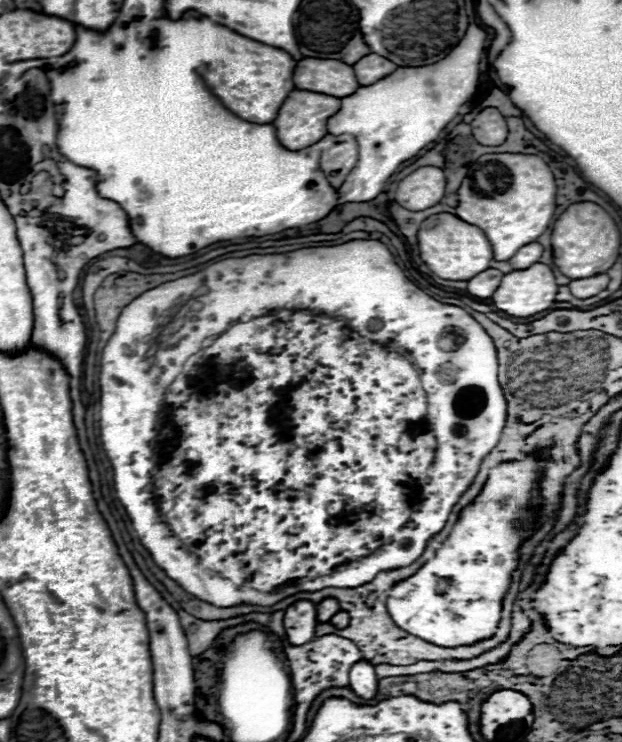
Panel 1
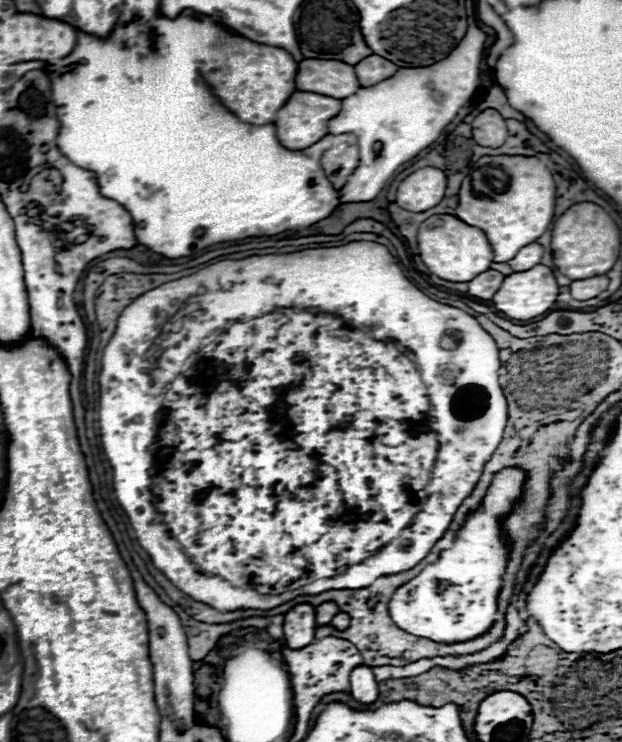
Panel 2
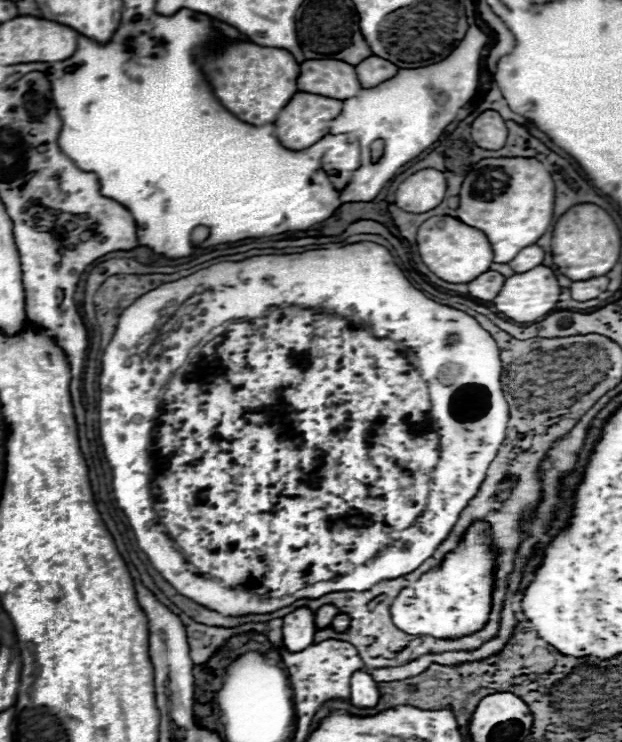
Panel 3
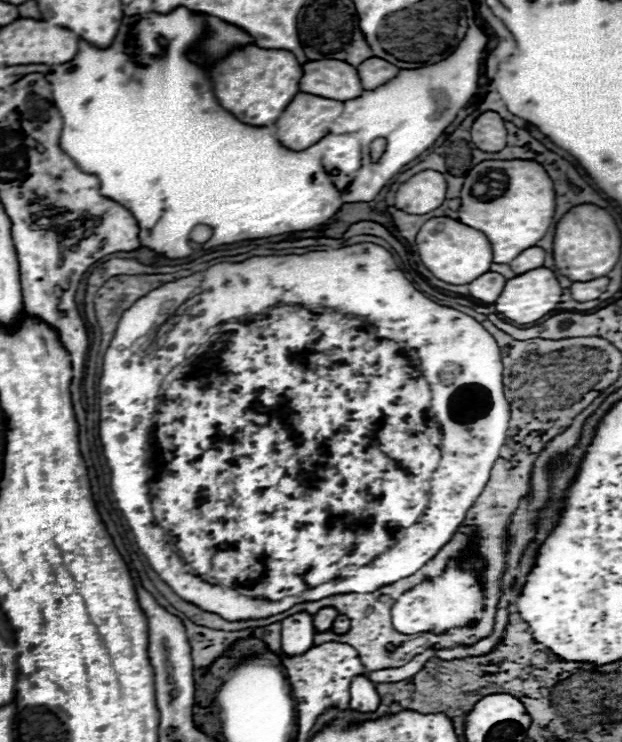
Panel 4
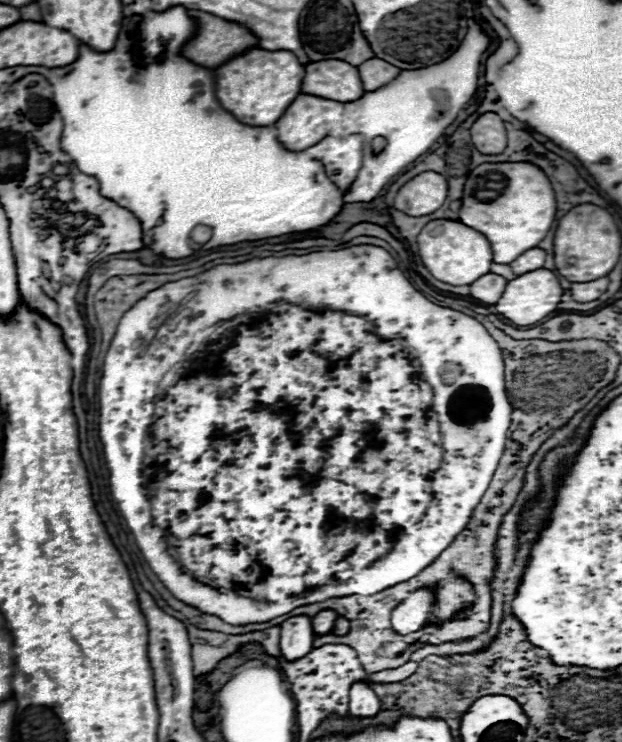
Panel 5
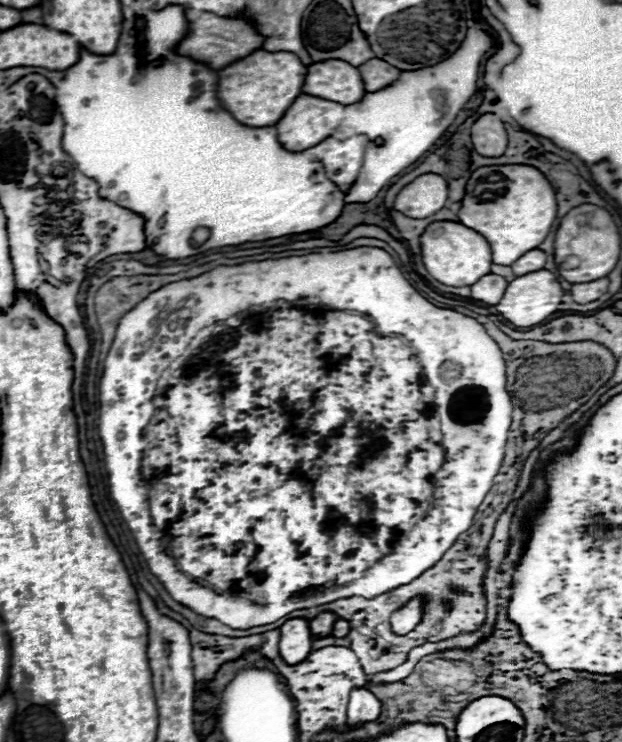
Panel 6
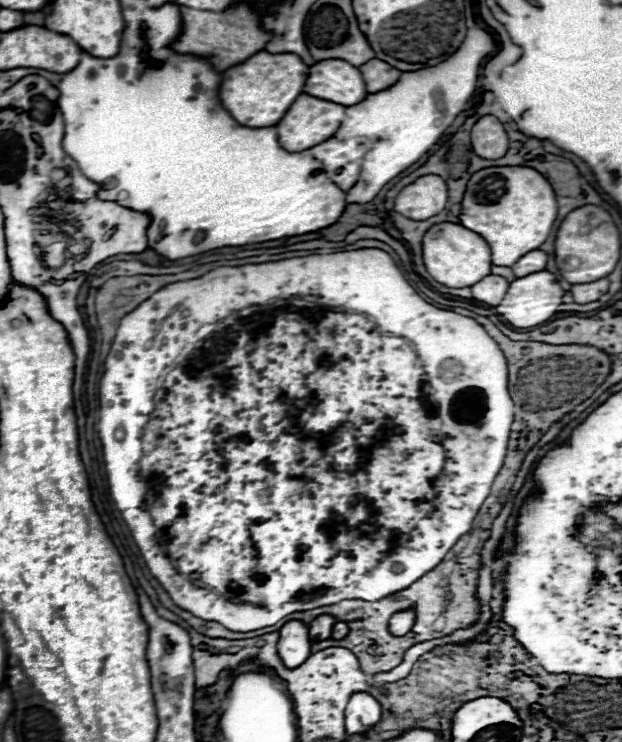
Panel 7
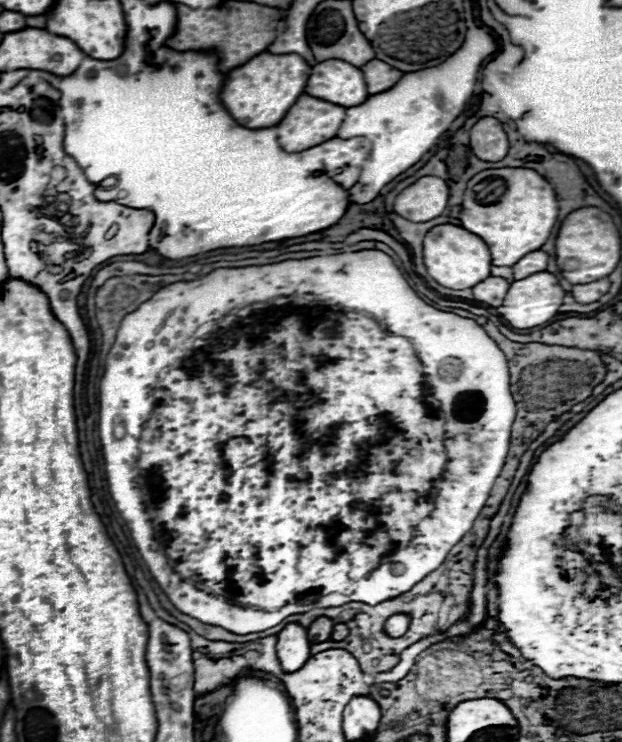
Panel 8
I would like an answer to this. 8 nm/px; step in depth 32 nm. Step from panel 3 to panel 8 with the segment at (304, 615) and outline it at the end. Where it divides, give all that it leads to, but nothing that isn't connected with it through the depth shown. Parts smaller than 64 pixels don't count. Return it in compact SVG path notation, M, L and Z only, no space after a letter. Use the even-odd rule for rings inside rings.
M298 622L286 624L278 634L276 652L284 672L294 672L302 668L304 662L310 658L310 640L306 628Z

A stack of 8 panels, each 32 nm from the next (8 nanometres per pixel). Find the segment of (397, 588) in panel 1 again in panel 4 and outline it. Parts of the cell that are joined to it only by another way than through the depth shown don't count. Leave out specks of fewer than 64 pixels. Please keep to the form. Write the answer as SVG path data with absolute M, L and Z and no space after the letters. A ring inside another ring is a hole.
M452 558L448 562L448 568L434 578L422 580L416 584L412 590L404 592L400 600L396 600L392 608L392 624L398 632L402 634L420 634L420 632L432 632L432 634L442 634L450 628L464 628L472 624L474 620L482 618L484 606L484 592L482 584L478 580L478 570L484 566L482 558Z

